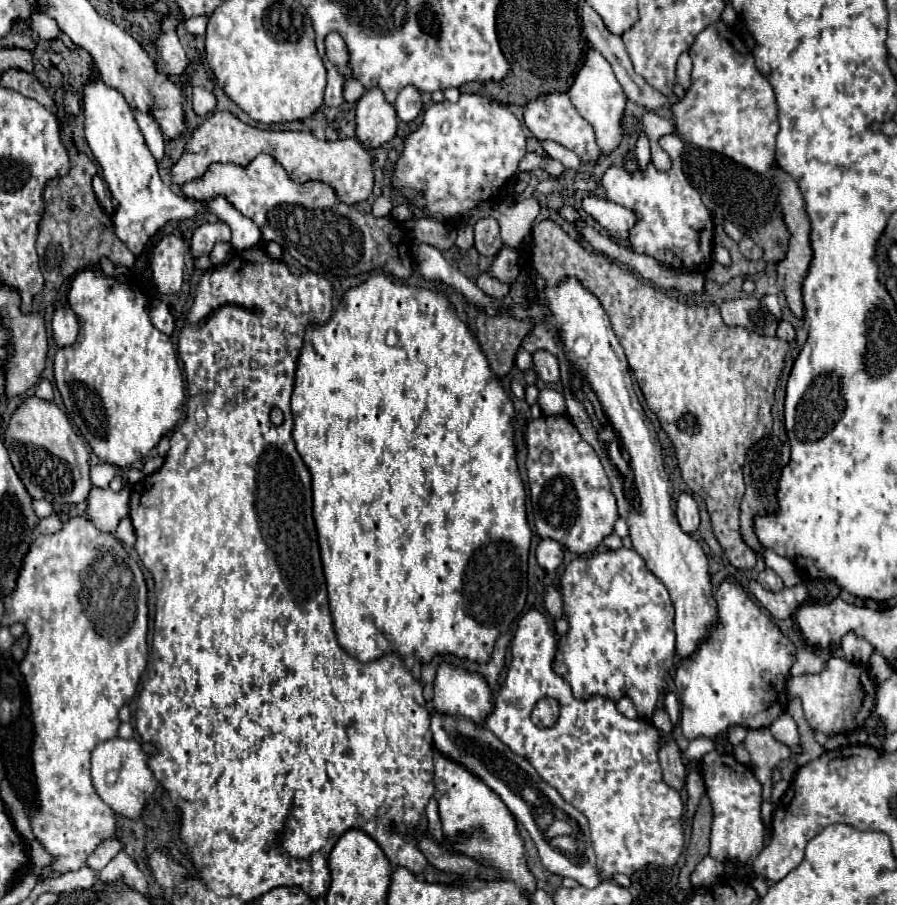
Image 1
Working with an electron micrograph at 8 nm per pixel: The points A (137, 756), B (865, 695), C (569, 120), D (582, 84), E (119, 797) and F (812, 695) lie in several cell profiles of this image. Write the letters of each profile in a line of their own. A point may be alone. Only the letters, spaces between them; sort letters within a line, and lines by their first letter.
A E
B F
C
D

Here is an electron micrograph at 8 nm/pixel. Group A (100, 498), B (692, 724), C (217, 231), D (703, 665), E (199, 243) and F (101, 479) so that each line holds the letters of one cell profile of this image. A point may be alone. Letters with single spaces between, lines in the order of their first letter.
A
B D
C E
F

